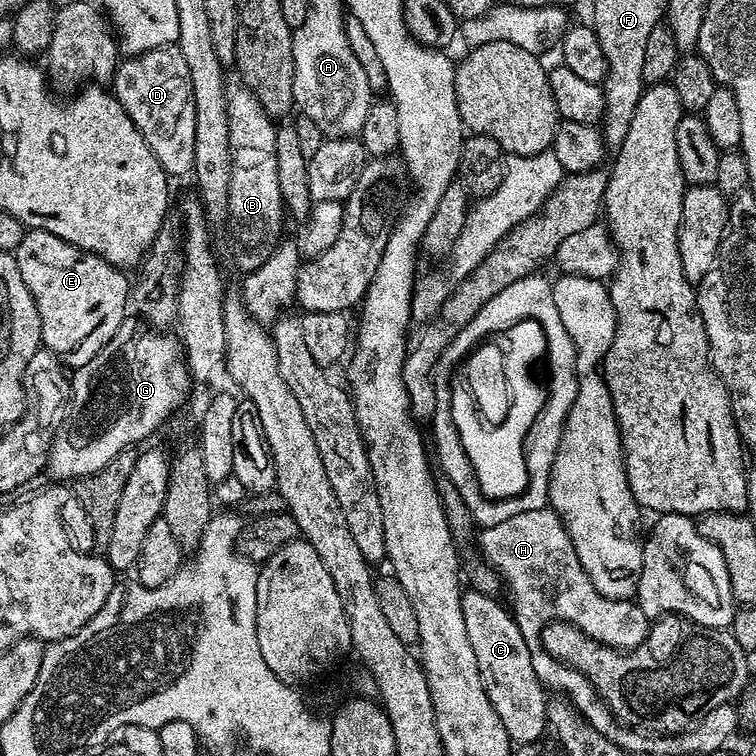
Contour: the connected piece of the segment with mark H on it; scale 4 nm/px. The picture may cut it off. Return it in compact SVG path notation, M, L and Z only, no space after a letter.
M552 507L529 510L496 526L481 527L478 540L479 536L479 555L499 574L506 596L508 592L512 599L510 611L527 643L537 636L539 620L544 615L575 620L575 625L583 625L594 640L607 648L631 650L648 637L650 617L642 614L636 603L611 600L594 590L594 582L590 582L582 562L578 562L570 534Z

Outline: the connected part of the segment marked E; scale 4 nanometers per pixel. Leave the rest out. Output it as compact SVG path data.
M39 230L25 231L14 255L18 270L22 270L22 282L26 282L26 290L30 290L34 306L38 306L41 345L60 357L69 369L84 368L124 324L128 300L130 304L130 280L124 277L127 275L102 257L84 252L54 234Z

